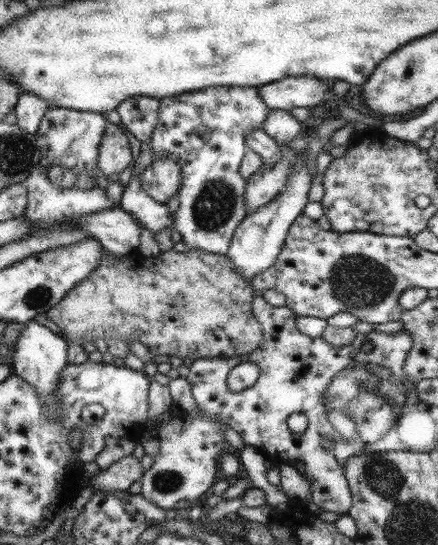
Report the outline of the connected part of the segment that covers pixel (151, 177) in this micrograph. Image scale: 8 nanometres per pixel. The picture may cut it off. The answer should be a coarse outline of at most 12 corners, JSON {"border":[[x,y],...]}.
{"border":[[158,158],[139,175],[141,188],[165,204],[176,193],[179,165]]}

